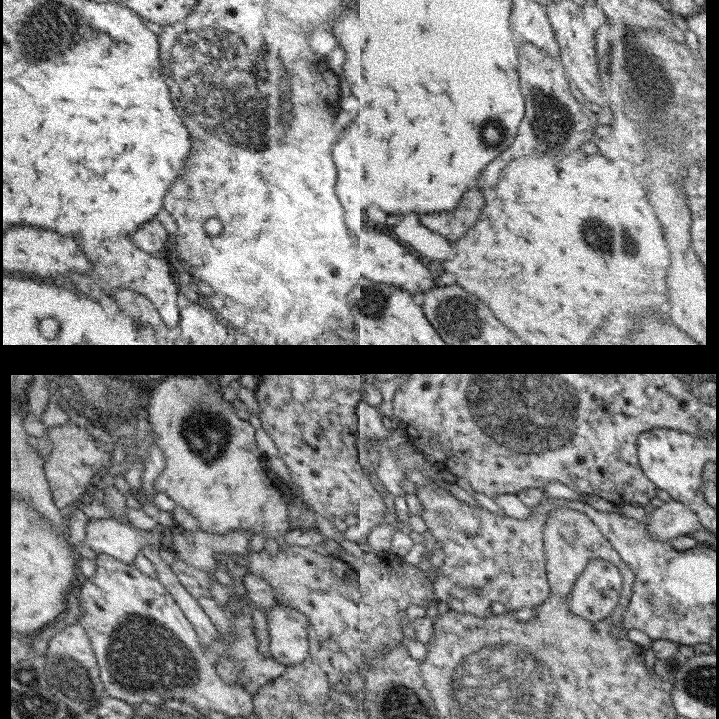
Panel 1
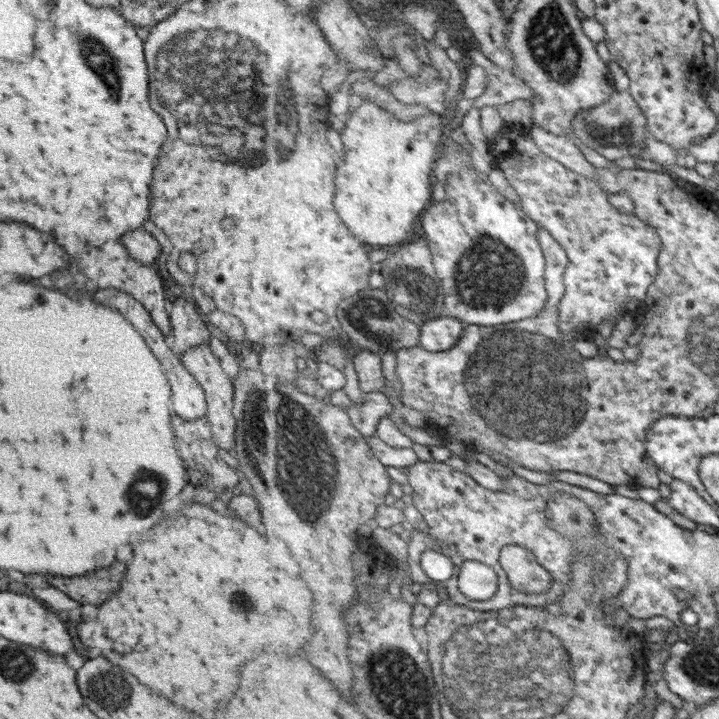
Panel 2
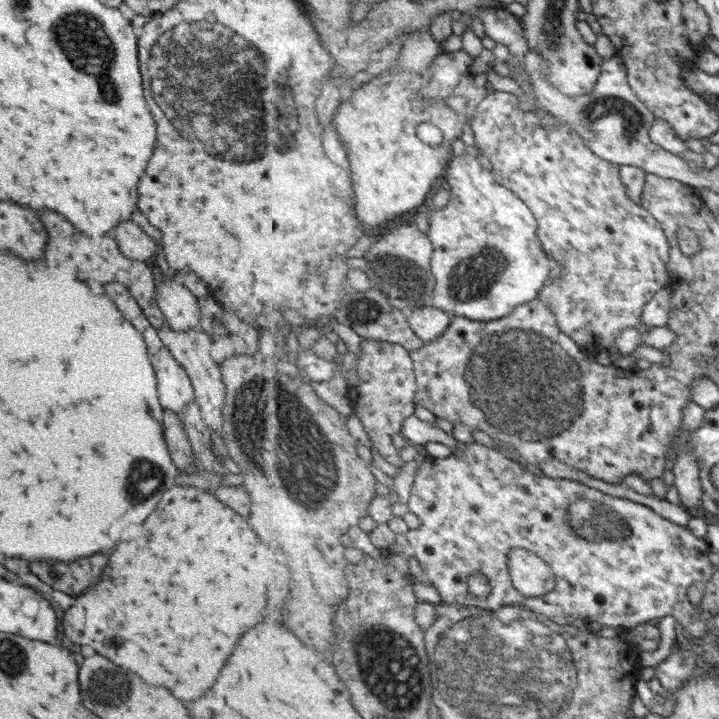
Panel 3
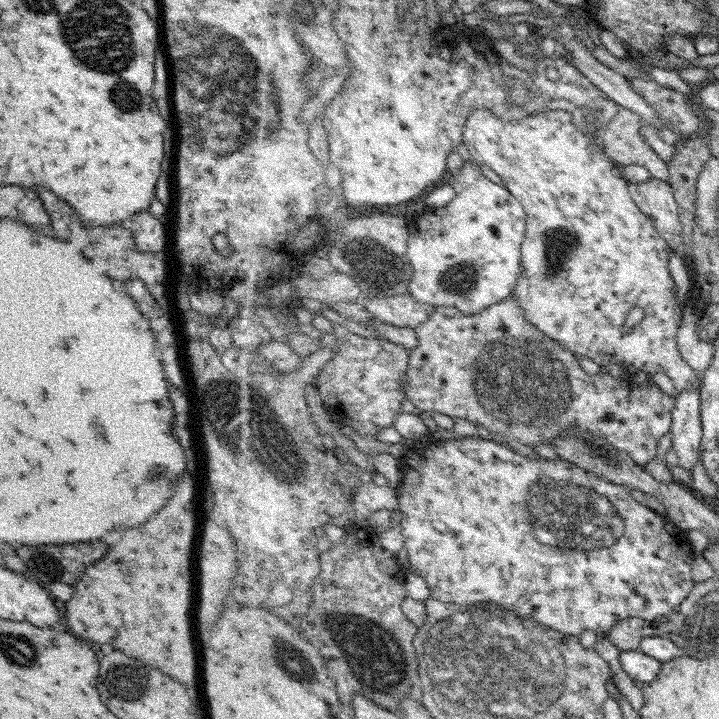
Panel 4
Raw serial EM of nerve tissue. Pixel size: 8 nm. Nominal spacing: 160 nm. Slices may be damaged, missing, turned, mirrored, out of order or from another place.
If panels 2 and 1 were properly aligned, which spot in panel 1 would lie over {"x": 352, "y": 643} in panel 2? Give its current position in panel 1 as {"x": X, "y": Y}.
{"x": 698, "y": 269}

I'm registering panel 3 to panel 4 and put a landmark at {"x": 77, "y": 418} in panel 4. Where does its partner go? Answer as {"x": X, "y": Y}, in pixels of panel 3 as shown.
{"x": 72, "y": 418}

